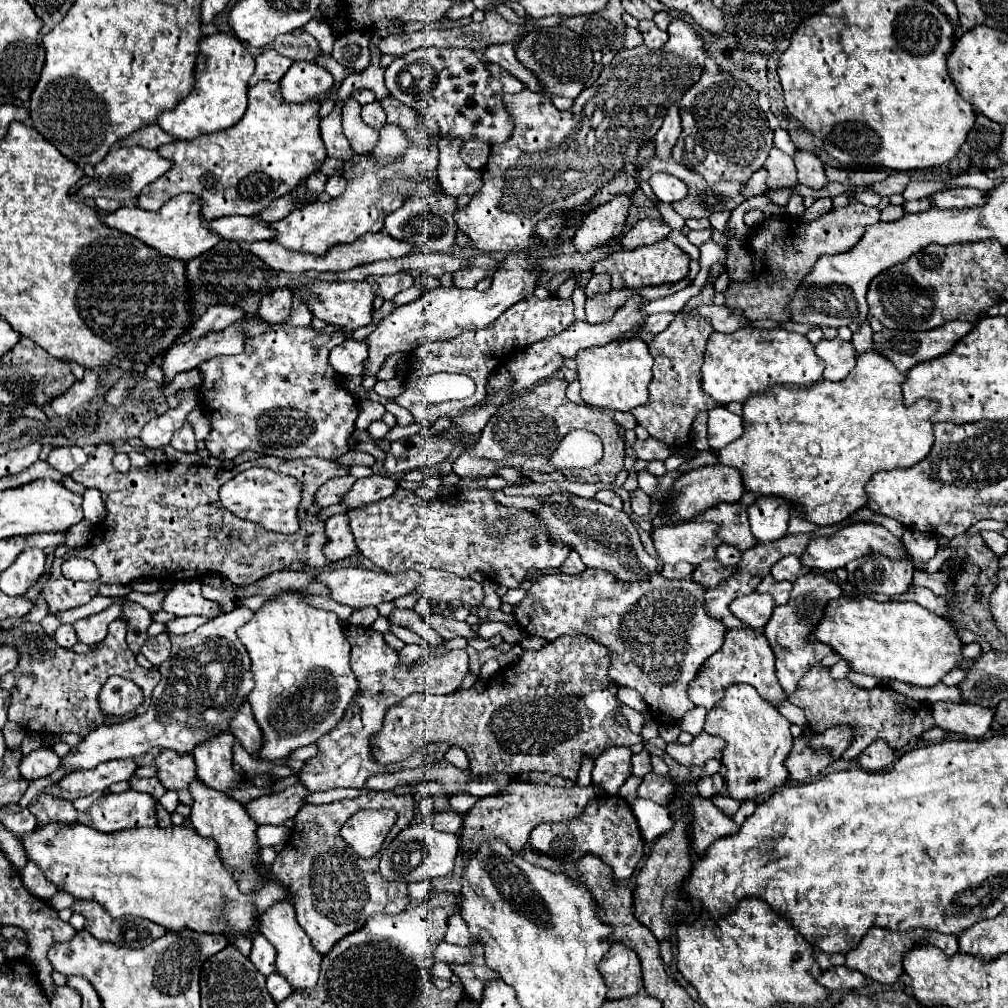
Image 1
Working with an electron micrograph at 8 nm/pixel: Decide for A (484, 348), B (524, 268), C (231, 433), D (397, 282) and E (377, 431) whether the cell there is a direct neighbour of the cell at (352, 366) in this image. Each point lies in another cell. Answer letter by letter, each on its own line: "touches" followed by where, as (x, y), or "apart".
A: apart
B: touches (365, 358)
C: touches (328, 355)
D: apart
E: apart

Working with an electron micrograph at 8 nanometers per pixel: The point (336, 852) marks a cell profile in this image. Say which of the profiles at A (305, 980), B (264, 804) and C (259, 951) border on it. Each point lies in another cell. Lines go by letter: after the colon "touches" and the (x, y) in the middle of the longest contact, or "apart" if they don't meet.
A: touches (303, 928)
B: touches (298, 810)
C: apart

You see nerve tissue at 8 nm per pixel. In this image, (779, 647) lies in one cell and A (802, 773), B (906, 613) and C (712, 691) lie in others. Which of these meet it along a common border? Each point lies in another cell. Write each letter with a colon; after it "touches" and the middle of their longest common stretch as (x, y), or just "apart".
A: apart
B: touches (816, 625)
C: touches (775, 662)

